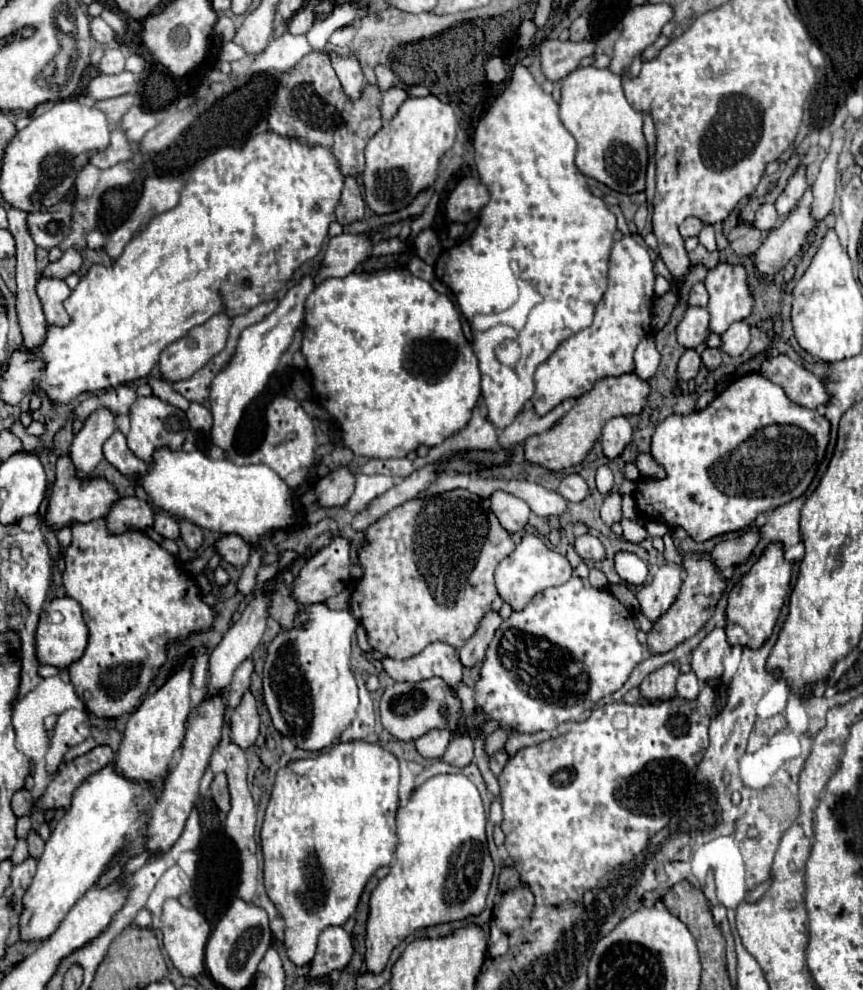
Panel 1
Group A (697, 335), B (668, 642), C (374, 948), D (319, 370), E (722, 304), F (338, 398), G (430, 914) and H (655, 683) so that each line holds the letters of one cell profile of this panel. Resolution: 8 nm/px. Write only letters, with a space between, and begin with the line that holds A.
A
B
C G
D F
E
H

